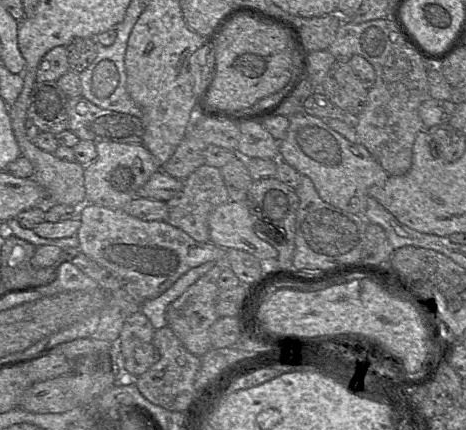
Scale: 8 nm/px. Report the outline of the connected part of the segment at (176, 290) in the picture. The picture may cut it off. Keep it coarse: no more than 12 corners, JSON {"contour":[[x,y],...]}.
{"contour":[[216,262],[190,269],[162,294],[141,304],[155,330],[167,326],[167,306]]}

